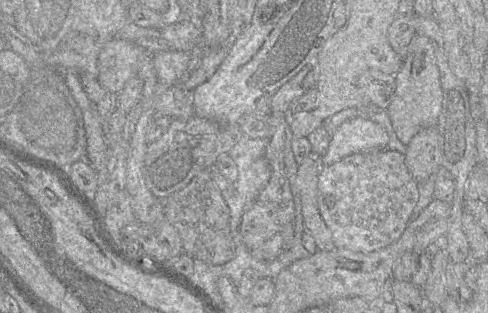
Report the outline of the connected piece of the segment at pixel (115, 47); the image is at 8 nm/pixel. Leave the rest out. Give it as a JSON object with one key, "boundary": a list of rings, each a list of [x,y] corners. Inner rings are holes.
{"boundary":[[[118,37],[106,42],[98,56],[100,86],[114,95],[122,91],[125,83],[136,77],[144,52],[147,51]]]}

